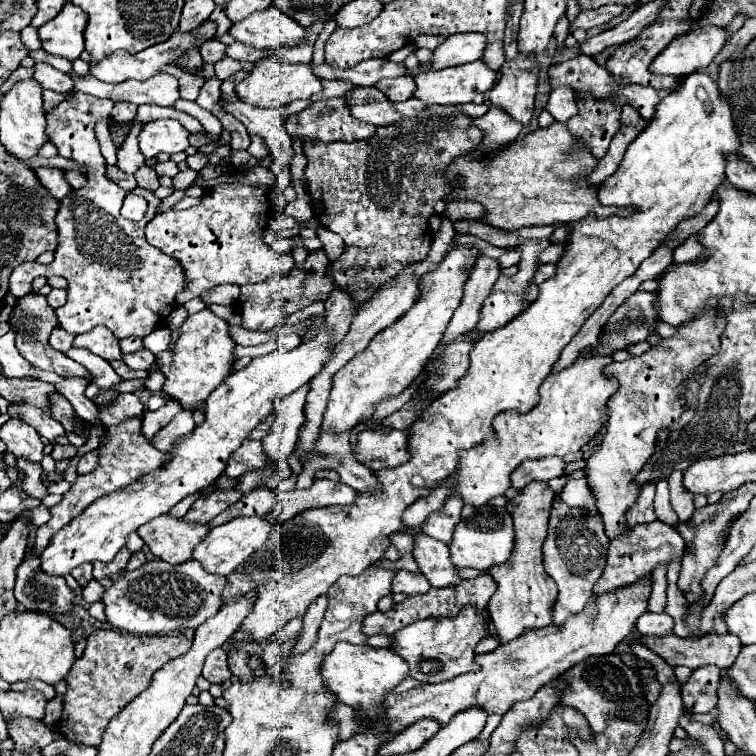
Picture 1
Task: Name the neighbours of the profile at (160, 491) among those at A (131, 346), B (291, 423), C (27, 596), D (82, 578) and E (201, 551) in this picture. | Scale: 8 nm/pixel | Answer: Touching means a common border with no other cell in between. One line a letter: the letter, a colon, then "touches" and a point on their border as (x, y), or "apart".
A: apart
B: touches (287, 394)
C: touches (45, 572)
D: touches (80, 565)
E: apart

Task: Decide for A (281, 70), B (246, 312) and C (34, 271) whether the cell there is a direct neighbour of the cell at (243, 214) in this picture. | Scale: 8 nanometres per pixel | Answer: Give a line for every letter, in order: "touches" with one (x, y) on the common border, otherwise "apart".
A: apart
B: touches (268, 277)
C: touches (168, 256)

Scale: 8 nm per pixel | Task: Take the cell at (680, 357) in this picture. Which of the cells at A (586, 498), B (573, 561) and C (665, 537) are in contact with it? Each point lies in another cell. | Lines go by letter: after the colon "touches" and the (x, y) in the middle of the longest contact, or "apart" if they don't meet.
A: touches (591, 493)
B: touches (603, 526)
C: touches (620, 535)

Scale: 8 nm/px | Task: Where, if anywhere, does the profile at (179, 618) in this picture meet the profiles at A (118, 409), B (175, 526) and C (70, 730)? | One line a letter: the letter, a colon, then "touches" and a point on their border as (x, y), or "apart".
A: apart
B: touches (171, 562)
C: touches (145, 633)

